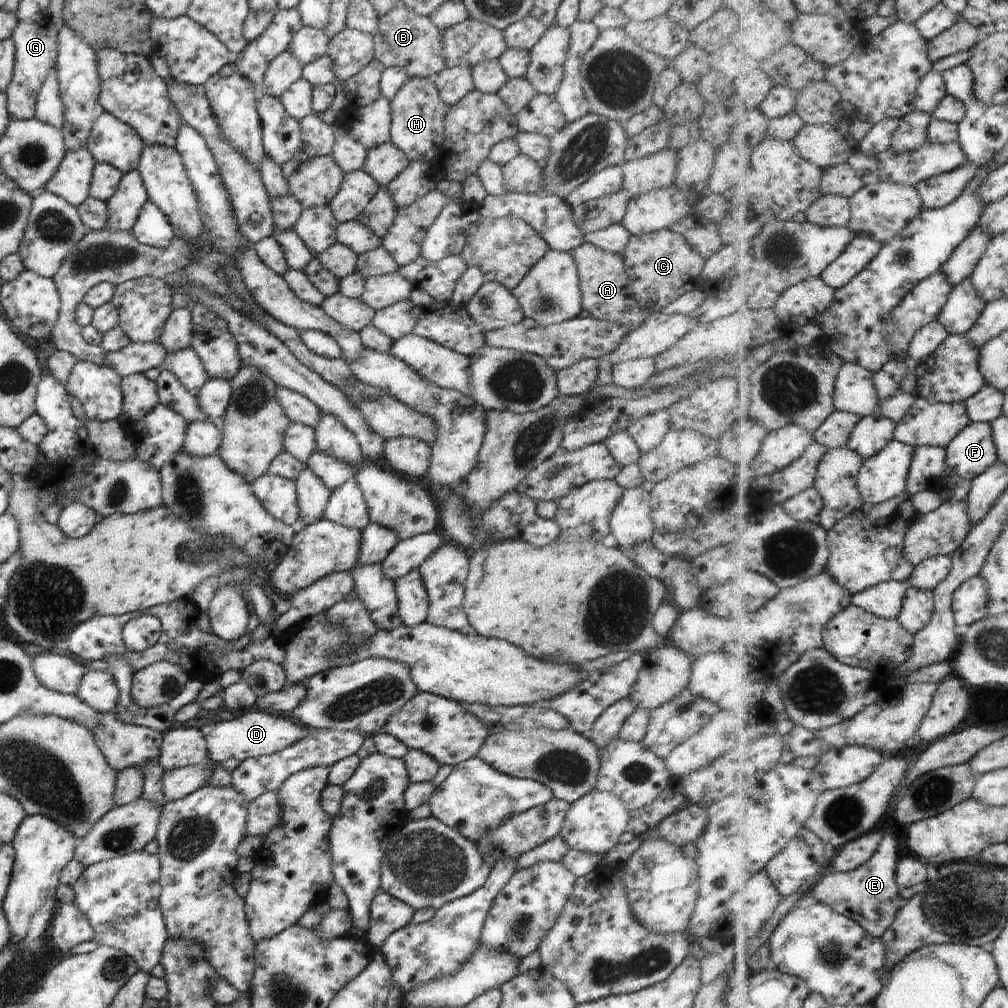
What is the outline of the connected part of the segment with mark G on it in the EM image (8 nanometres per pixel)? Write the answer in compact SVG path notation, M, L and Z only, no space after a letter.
M17 21L11 39L15 46L13 77L6 89L7 109L11 119L30 120L35 118L35 102L47 74L55 68L57 61L57 34L59 26L48 21Z

